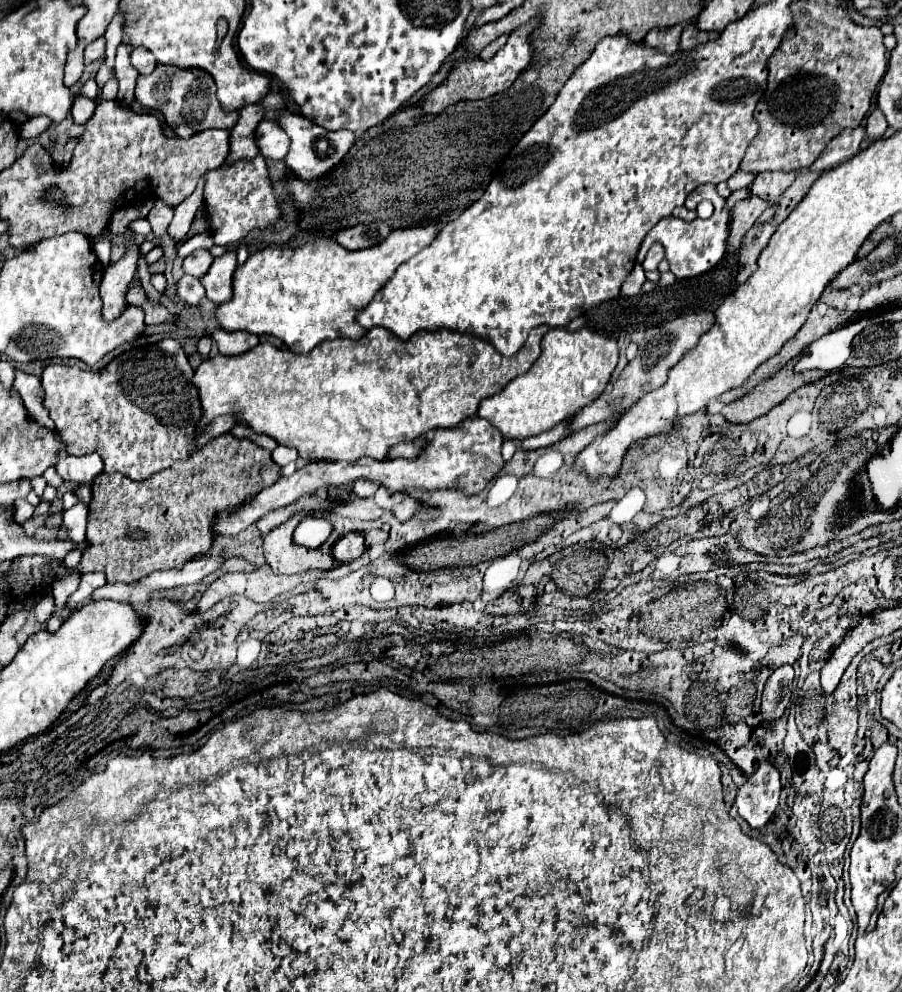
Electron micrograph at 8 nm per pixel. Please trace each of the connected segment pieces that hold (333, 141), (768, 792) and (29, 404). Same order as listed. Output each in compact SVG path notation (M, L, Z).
M280 109L276 125L290 137L290 149L284 157L284 163L296 173L298 179L316 179L324 175L328 169L338 165L338 161L348 153L350 145L356 141L354 133L350 131L326 131L312 121L306 121L302 115L296 115L292 111Z
M768 761L762 763L754 777L748 777L748 783L738 789L736 807L740 817L754 829L764 827L778 807L780 787L778 769Z
M16 369L14 371L14 389L20 393L29 416L34 417L34 421L38 421L42 427L54 429L54 423L50 421L46 409L42 407L40 379L36 375L30 375L30 373L24 373L24 371Z

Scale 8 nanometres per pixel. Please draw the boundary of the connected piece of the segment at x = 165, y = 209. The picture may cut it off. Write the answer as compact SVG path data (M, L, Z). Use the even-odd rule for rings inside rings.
M156 201L156 205L150 209L148 217L146 217L152 225L152 233L154 237L160 237L166 233L170 221L172 221L172 207L170 205L162 205L162 201Z

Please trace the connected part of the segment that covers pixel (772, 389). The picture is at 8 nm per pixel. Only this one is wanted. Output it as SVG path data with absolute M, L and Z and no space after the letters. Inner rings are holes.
M788 363L774 377L770 377L770 381L760 383L750 393L746 393L740 399L736 399L734 403L726 405L722 409L722 413L732 423L748 423L748 421L752 421L756 417L766 415L776 405L780 405L798 387L808 385L812 381L818 381L824 375L828 375L828 373L824 373L824 371L794 373L792 371L792 363Z

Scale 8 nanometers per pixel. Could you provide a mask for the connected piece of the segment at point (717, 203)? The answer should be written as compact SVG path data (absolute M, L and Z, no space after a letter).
M702 185L698 189L694 189L694 193L690 193L690 197L686 199L686 207L688 209L696 209L696 205L702 199L710 199L714 205L714 213L710 219L700 219L696 217L694 221L682 221L676 217L664 217L662 221L658 221L658 225L646 235L642 247L637 254L637 261L642 263L644 257L650 249L652 243L662 243L666 249L666 259L670 263L670 271L678 277L696 277L702 275L706 271L710 271L726 253L726 237L728 237L728 225L730 225L730 213L724 207L724 197L720 197L714 189L714 185Z

